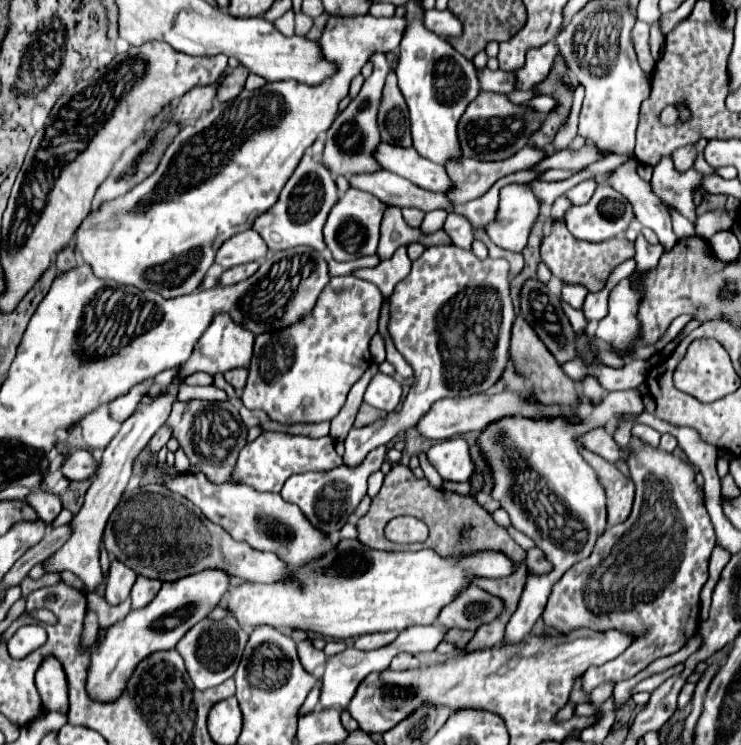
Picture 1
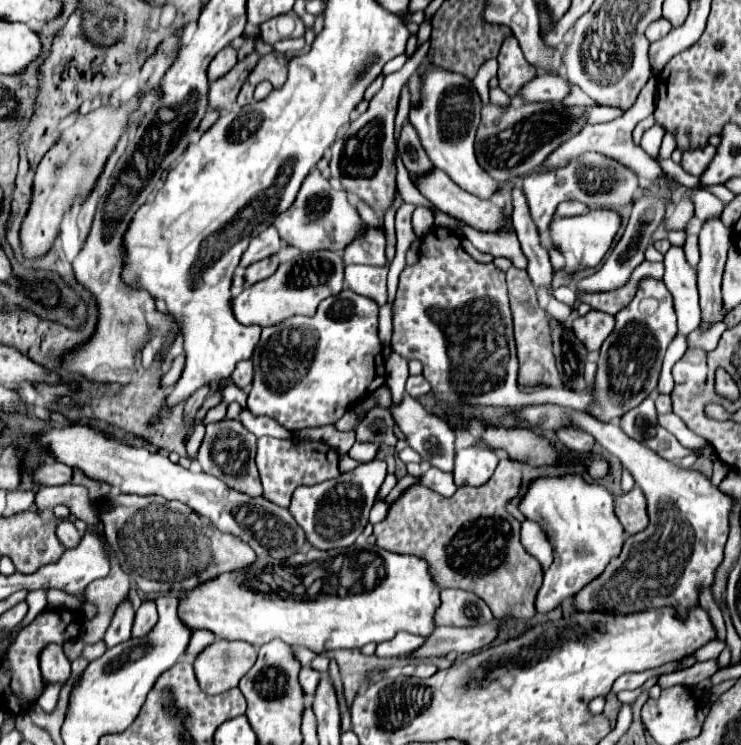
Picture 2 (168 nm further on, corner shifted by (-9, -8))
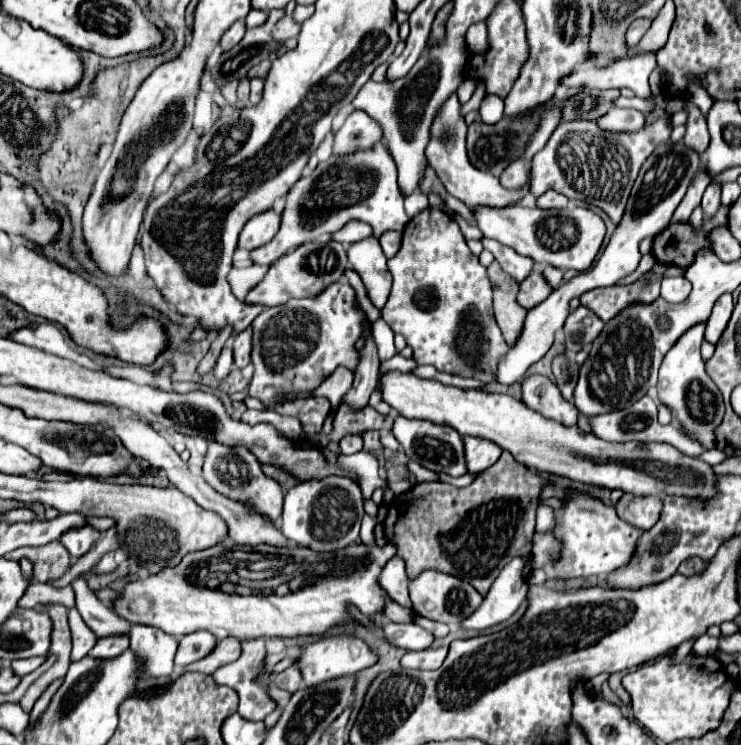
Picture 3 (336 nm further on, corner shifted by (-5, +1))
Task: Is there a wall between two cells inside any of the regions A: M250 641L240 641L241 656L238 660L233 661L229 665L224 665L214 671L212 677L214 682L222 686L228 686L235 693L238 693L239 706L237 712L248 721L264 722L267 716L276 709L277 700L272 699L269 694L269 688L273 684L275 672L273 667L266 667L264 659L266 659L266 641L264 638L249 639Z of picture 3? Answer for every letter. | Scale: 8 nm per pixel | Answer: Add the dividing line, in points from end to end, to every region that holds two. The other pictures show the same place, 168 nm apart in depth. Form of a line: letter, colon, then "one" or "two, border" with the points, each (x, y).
A: one

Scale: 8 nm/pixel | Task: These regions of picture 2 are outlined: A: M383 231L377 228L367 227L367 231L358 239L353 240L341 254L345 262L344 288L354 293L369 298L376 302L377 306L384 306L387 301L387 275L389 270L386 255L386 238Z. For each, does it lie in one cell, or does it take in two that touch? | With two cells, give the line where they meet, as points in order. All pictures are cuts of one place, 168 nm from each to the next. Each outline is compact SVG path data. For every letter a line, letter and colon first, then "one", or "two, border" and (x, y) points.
A: two, border (345, 265), (366, 265), (387, 265)

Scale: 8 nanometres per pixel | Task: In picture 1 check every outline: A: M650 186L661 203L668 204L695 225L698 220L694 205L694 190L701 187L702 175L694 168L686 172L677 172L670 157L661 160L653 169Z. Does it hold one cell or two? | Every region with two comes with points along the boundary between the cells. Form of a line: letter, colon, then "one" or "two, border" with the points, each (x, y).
A: one

